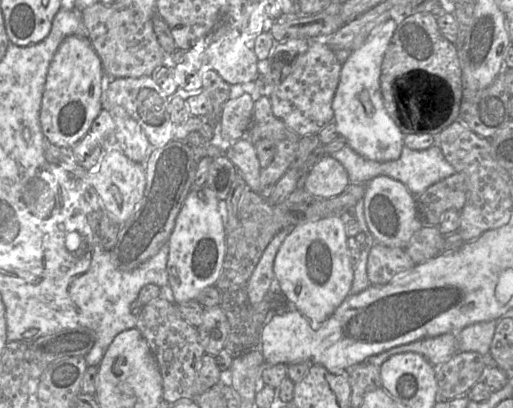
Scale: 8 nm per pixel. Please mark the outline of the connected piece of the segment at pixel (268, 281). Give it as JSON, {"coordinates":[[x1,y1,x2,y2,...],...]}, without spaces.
{"coordinates":[[289,226,277,233,263,251,251,277,246,284,249,302,258,313,267,313,268,303,265,296,275,280,273,271,276,254,295,226]]}

